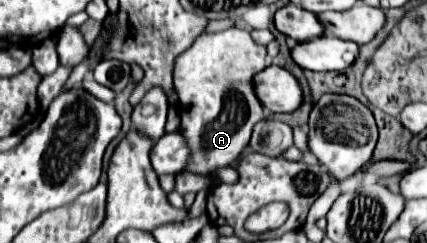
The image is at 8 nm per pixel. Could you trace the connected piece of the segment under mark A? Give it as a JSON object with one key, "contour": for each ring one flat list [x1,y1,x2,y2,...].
{"contour":[[229,28,203,34,187,52,175,58,175,90,179,94,181,132,191,148,187,172,213,174,217,168,231,166,247,148,253,126,263,120,263,106,253,92,253,76,265,68,265,46,257,44,247,30]]}

